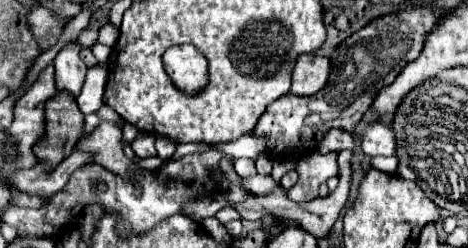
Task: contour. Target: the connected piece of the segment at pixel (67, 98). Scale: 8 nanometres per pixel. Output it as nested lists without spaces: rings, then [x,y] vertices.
[[[58,90],[46,100],[46,140],[34,146],[38,160],[56,166],[70,156],[74,144],[84,134],[84,114],[80,112],[74,94]]]

